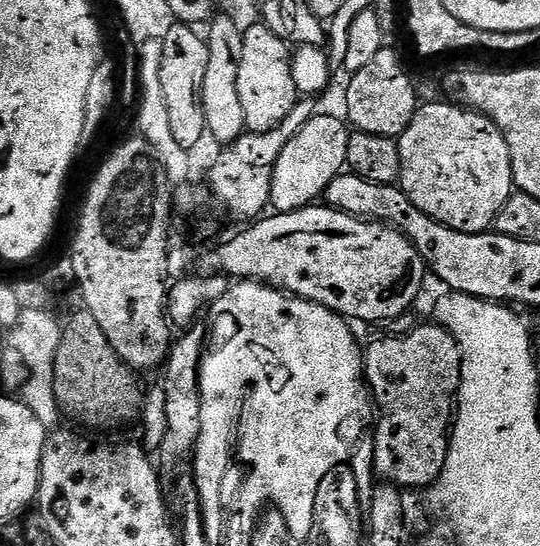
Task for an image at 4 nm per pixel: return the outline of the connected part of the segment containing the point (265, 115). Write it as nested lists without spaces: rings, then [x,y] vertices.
[[[256,23],[243,32],[243,53],[239,59],[239,104],[243,107],[245,128],[251,133],[271,131],[283,119],[287,119],[287,111],[295,107],[299,94],[295,87],[295,79],[291,79],[290,46],[280,41],[264,23]]]

